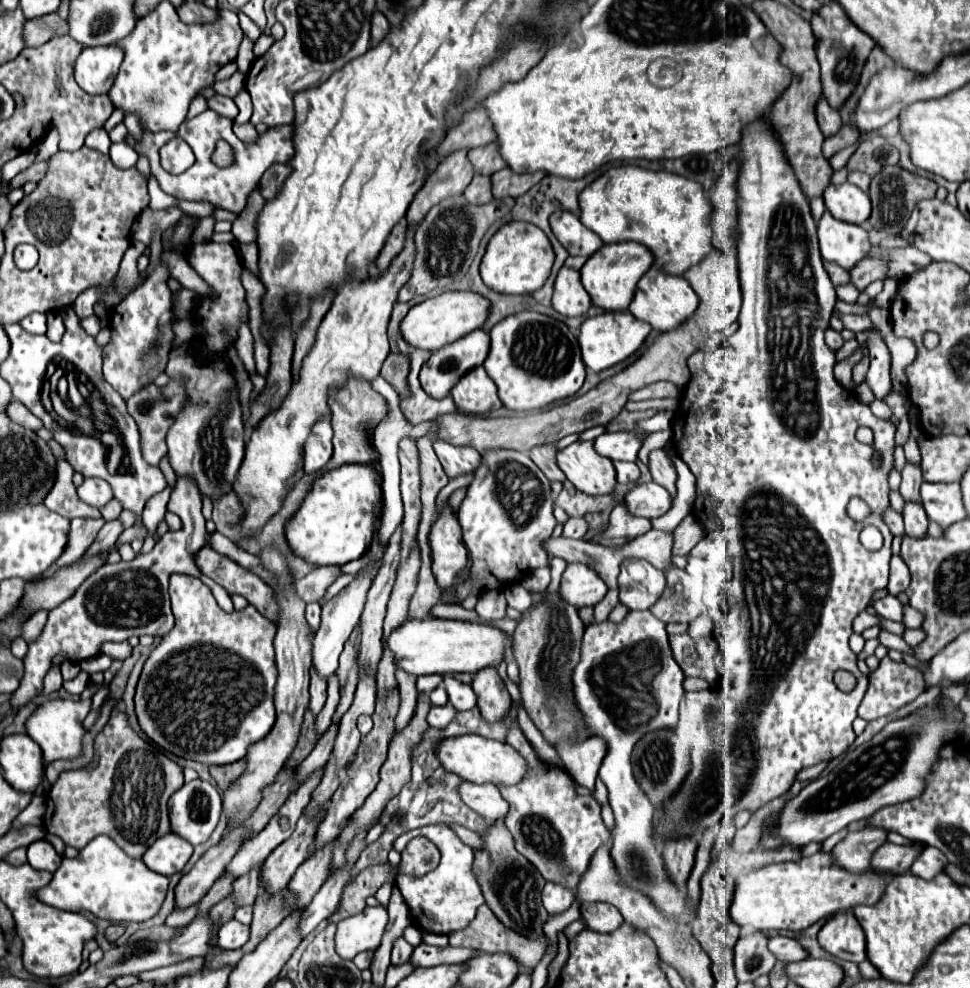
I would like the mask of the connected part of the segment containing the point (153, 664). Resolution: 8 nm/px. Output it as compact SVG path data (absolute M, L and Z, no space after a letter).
M190 575L170 577L170 599L176 623L172 631L162 637L160 645L150 653L136 687L134 703L140 727L154 743L178 757L204 765L234 763L246 757L248 745L264 739L276 721L274 685L278 671L272 645L276 625L262 617L252 605L234 613L222 611L212 597L212 591L200 579Z

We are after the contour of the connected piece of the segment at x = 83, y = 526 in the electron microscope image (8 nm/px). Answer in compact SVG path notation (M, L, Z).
M102 517L100 519L72 519L72 527L70 527L70 535L68 535L68 545L66 545L62 557L42 577L50 577L60 567L70 565L76 559L80 559L84 555L84 551L90 547L90 543L96 539L96 535L98 535L98 531L100 531L100 527L104 523L106 521Z

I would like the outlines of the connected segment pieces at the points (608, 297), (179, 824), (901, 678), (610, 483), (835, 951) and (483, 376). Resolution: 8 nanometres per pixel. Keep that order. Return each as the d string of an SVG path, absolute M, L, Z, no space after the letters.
M624 241L624 243L602 245L600 251L596 251L580 269L582 285L592 297L592 303L596 307L602 307L606 311L626 311L634 295L636 283L652 267L652 263L654 263L654 255L642 243Z
M194 779L190 783L184 783L168 801L168 809L170 809L170 823L172 823L172 833L180 835L182 839L186 839L192 845L200 845L204 843L210 833L214 831L220 815L222 815L222 801L220 801L220 793L214 785L210 785L208 781L202 779Z
M884 657L880 661L880 667L876 671L872 671L870 677L868 677L868 689L866 689L866 695L864 695L864 699L858 707L858 717L866 719L866 721L872 721L872 719L878 719L878 717L892 715L900 707L912 703L924 691L926 691L926 687L924 687L924 681L920 681L920 671L918 669L914 669L906 663L896 663L888 657Z
M578 441L558 451L558 467L586 495L604 495L616 485L614 465L608 457L594 451L594 441Z
M852 911L836 913L834 917L830 917L820 929L818 941L828 953L844 961L862 963L866 959L864 931L858 925Z
M484 367L468 371L450 391L456 407L472 415L484 415L492 409L500 409L502 401L496 393L494 381L488 377Z

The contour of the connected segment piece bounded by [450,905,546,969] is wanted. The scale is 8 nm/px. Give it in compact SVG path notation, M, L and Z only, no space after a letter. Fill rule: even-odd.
M484 905L478 909L476 919L464 929L464 931L456 931L450 935L450 945L452 947L474 947L478 953L510 953L512 959L518 961L518 965L524 965L528 969L534 969L538 965L538 961L542 959L544 951L546 951L546 937L542 939L528 939L518 935L516 931L510 931L508 927L504 927L496 915L492 915L490 907Z

